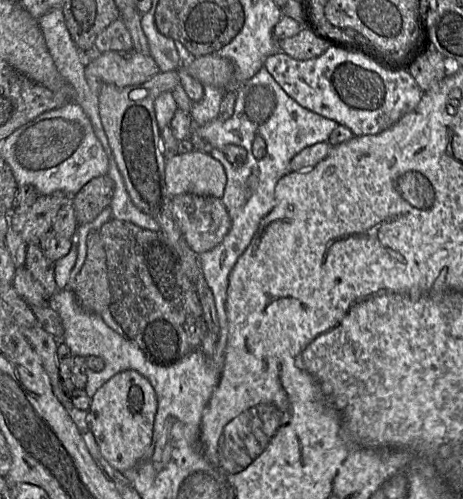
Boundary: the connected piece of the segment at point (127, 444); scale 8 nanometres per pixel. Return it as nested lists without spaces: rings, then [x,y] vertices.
[[[134,370],[114,375],[91,398],[88,425],[100,453],[119,472],[149,460],[152,454],[152,437],[157,397],[149,381]]]

